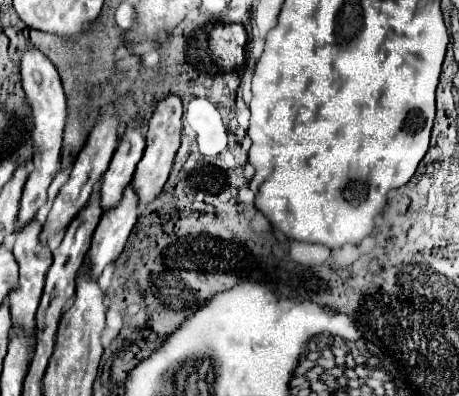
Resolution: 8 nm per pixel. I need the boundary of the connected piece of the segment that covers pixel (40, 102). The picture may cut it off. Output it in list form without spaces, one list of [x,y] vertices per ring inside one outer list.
[[[36,48],[26,50],[20,58],[20,82],[22,90],[26,94],[26,102],[32,112],[32,142],[34,142],[34,158],[32,158],[32,172],[26,180],[22,200],[20,200],[20,212],[18,212],[18,222],[20,226],[28,224],[30,218],[36,216],[38,208],[46,204],[46,190],[52,182],[52,176],[58,170],[58,160],[60,160],[60,146],[62,146],[62,128],[66,120],[66,96],[62,90],[62,82],[54,64]]]

